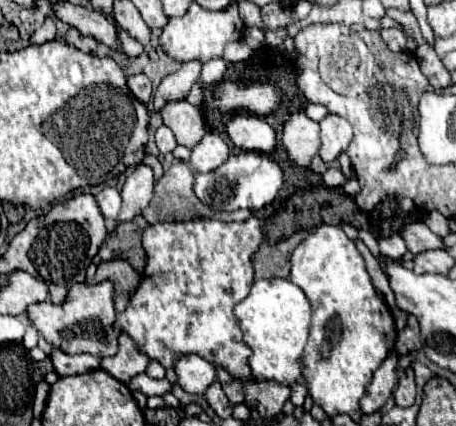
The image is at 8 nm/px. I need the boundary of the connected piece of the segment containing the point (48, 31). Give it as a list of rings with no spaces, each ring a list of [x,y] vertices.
[[[48,18],[48,20],[44,22],[44,26],[32,34],[30,42],[32,42],[32,44],[44,44],[44,42],[54,40],[54,38],[56,38],[56,24],[54,24],[54,20]]]

